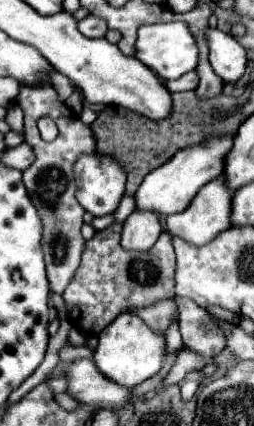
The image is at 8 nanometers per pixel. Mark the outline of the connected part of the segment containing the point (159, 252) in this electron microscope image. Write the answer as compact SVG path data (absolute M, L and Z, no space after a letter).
M114 223L104 231L96 231L96 235L86 243L82 263L62 295L66 303L72 305L70 323L86 335L98 335L124 311L174 297L176 257L168 233L164 231L148 251L126 251L120 245L120 231L120 223Z

